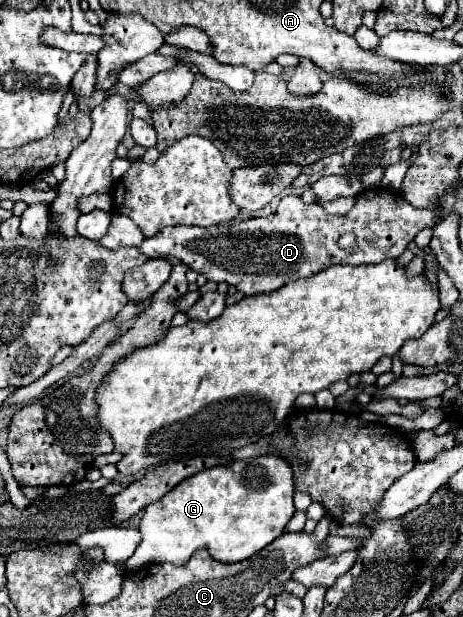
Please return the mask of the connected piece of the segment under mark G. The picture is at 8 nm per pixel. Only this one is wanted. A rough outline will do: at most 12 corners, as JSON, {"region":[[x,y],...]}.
{"region":[[278,455],[204,469],[144,509],[126,561],[250,559],[296,511]]}

